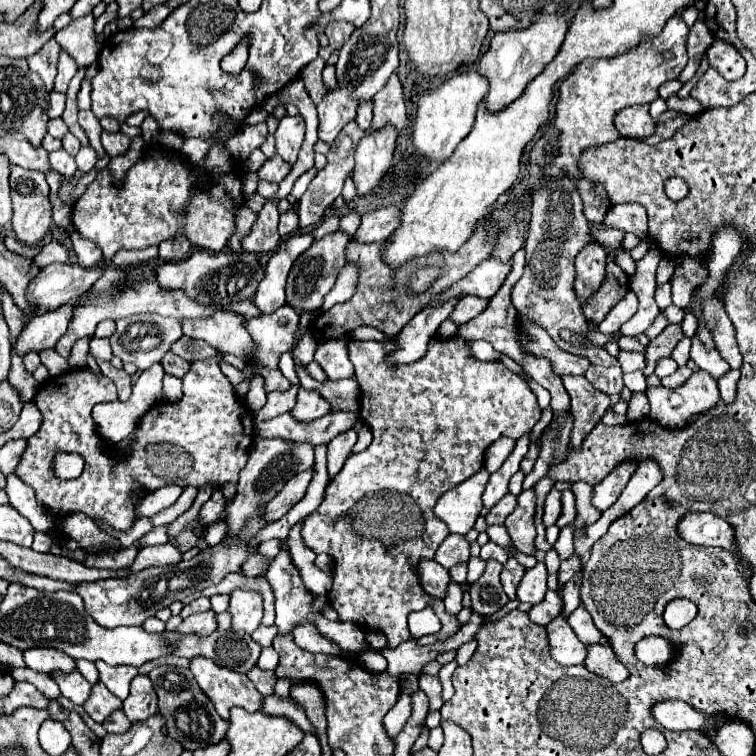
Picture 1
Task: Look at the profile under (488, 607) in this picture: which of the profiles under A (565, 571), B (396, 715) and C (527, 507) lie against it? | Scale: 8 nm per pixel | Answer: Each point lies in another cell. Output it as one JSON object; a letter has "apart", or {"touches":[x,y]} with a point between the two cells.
{"A":"apart","B":"apart","C":"apart"}

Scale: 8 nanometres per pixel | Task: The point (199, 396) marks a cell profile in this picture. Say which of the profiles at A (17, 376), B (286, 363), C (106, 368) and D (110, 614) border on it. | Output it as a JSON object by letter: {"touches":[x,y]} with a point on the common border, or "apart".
{"A":{"touches":[37,392]},"B":"apart","C":{"touches":[113,383]},"D":{"touches":[246,461]}}

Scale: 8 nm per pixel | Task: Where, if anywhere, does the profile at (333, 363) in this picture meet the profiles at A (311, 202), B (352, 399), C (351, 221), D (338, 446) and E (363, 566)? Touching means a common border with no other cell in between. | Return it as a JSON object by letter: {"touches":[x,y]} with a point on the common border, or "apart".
{"A":"apart","B":{"touches":[340,379]},"C":"apart","D":"apart","E":{"touches":[349,359]}}

